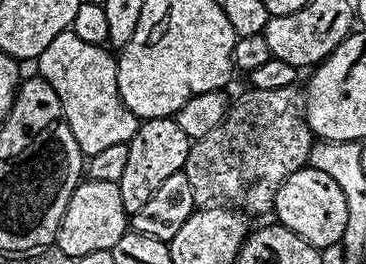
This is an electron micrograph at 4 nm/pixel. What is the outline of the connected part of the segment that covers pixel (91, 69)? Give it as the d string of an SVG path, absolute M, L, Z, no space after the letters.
M71 31L56 35L48 47L36 58L37 72L56 91L64 119L76 135L76 143L86 157L116 147L116 143L129 143L136 135L140 119L120 99L118 90L118 62L115 54L102 45L84 43Z

